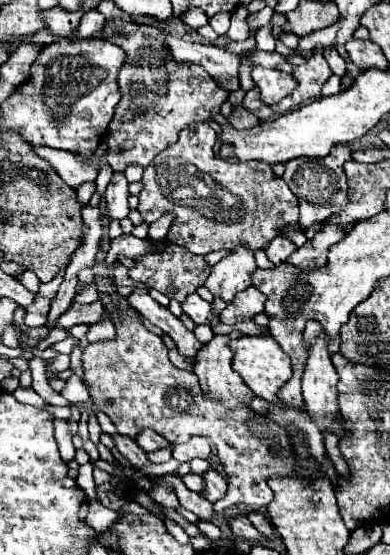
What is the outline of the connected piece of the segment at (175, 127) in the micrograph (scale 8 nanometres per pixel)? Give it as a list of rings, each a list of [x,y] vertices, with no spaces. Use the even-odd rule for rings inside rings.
[[[107,19],[101,29],[101,37],[125,49],[125,63],[119,69],[121,101],[115,107],[107,135],[101,139],[107,149],[97,159],[99,163],[95,165],[91,161],[95,155],[81,157],[63,149],[33,147],[33,151],[41,159],[49,161],[57,175],[73,189],[85,181],[95,181],[103,165],[109,165],[113,171],[125,171],[129,165],[147,167],[157,153],[177,141],[181,129],[197,121],[209,121],[213,115],[221,113],[221,105],[229,97],[229,93],[223,91],[203,67],[173,59],[165,45],[167,31],[163,27],[137,21]]]

